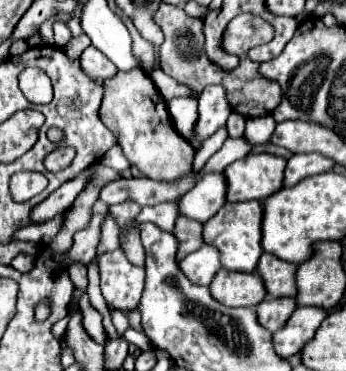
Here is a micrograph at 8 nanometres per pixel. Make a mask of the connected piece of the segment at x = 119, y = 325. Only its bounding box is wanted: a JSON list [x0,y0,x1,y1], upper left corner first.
[111,310,131,335]

